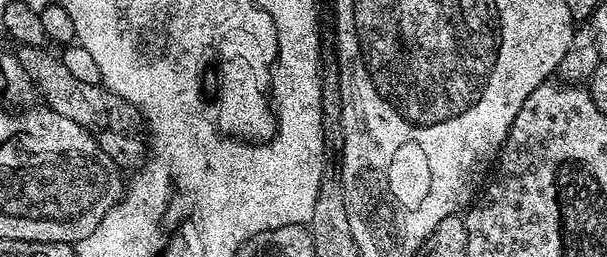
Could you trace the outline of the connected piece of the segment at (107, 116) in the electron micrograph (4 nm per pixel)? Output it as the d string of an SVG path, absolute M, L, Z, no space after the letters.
M22 46L18 49L17 59L19 64L29 74L36 93L43 96L42 103L52 108L61 118L69 118L77 122L81 127L100 132L126 132L128 134L136 131L135 127L141 124L138 111L125 98L113 94L104 88L102 83L90 84L89 82L77 82L69 70L65 70L62 59L58 55L50 56L46 47L34 48L33 46Z

